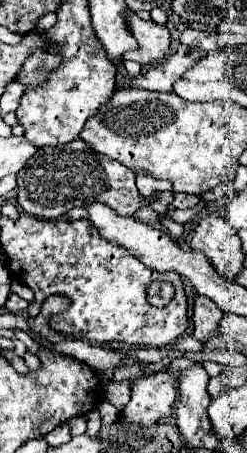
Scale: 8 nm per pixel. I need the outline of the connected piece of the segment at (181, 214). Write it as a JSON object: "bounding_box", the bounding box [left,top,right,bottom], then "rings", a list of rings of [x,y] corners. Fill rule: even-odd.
{"bounding_box":[168,199,206,224],"rings":[[[201,199],[201,201],[196,206],[194,206],[194,208],[189,208],[186,210],[181,209],[169,210],[168,217],[174,219],[174,221],[180,224],[184,224],[186,222],[191,221],[192,218],[205,207],[205,205],[206,205],[205,200]]]}

